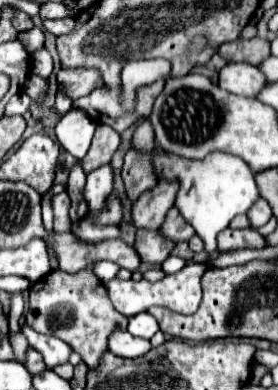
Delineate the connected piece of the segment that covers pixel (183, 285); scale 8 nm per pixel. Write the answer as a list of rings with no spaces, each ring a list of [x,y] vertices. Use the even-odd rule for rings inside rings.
[[[188,263],[182,271],[174,273],[174,275],[168,275],[164,277],[162,281],[156,281],[156,283],[150,283],[146,279],[142,281],[120,281],[120,279],[112,279],[108,283],[104,283],[108,287],[108,293],[110,293],[110,299],[112,299],[112,305],[126,317],[132,317],[140,311],[146,311],[148,307],[152,305],[160,305],[160,307],[168,307],[170,311],[176,311],[176,313],[182,313],[182,315],[190,315],[198,309],[200,305],[200,297],[202,297],[202,291],[200,291],[200,279],[202,279],[202,273],[204,273],[204,265],[202,263]]]

